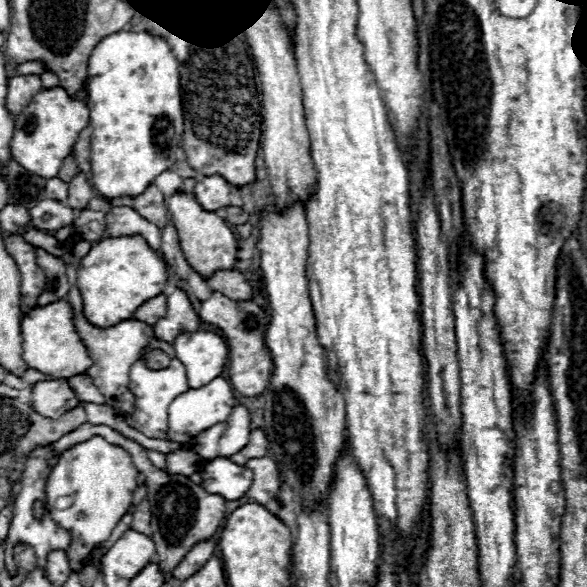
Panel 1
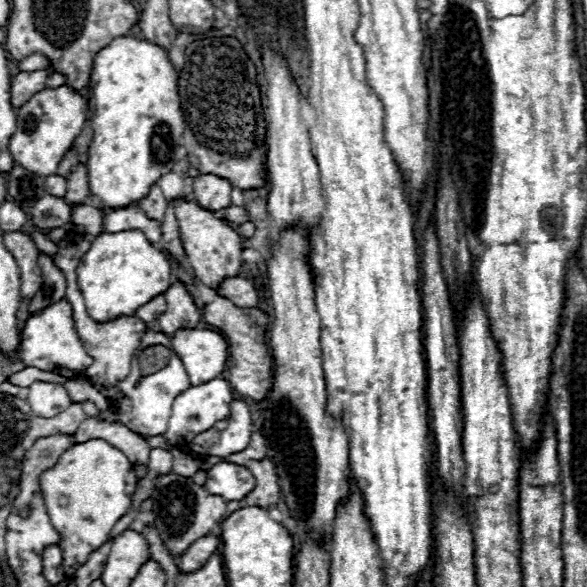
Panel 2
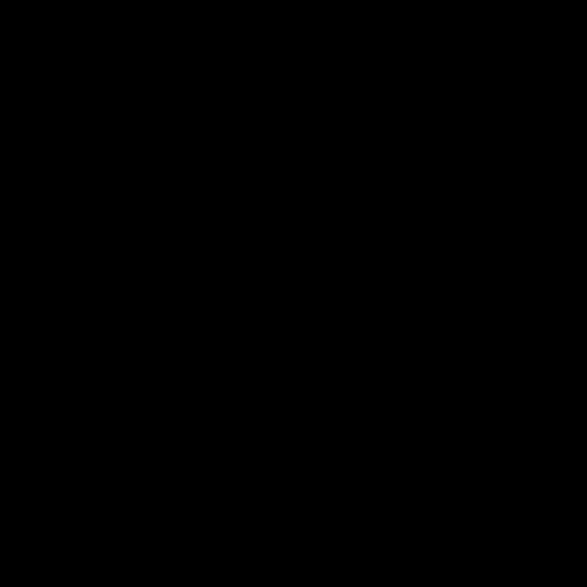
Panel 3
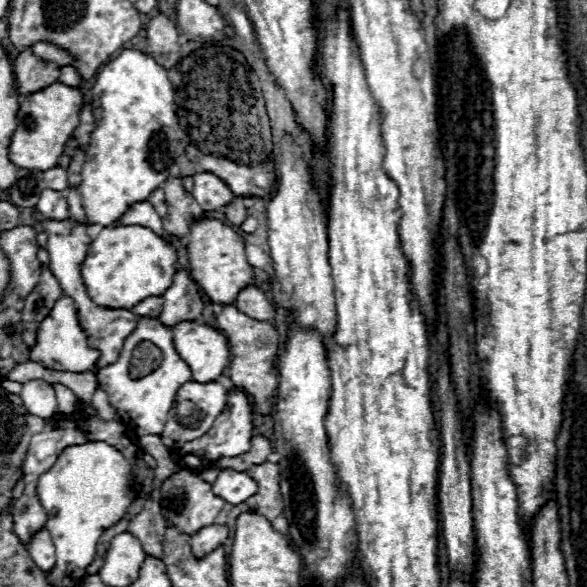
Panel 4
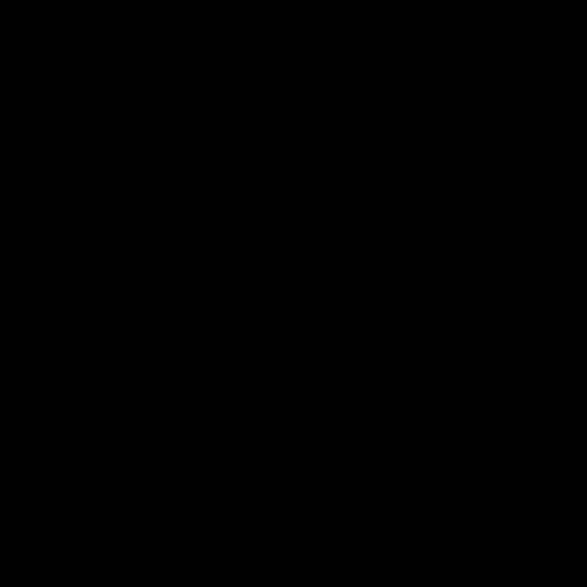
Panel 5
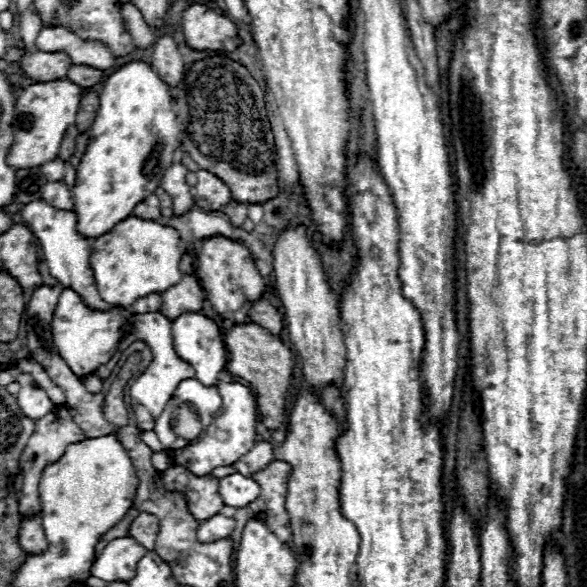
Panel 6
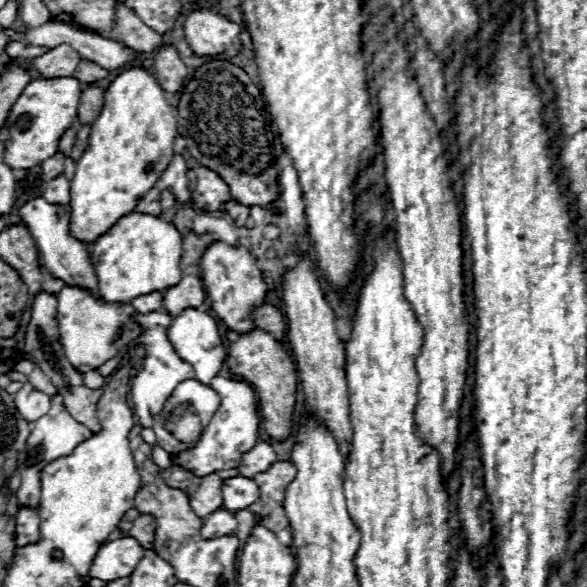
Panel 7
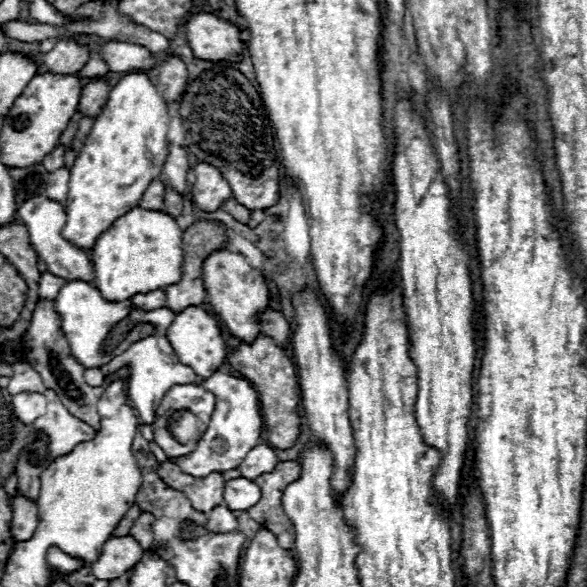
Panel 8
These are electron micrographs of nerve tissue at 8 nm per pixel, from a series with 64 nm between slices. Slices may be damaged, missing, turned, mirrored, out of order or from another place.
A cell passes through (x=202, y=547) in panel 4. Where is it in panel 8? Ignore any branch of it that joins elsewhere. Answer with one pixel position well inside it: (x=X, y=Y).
(x=221, y=520)

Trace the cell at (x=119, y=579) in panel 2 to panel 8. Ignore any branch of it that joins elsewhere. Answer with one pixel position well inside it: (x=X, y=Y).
(x=119, y=555)

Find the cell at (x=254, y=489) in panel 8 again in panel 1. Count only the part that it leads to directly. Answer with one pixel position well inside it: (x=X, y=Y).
(x=231, y=480)

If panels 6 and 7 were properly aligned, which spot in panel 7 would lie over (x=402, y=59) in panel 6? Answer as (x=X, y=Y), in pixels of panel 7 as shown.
(x=402, y=59)

